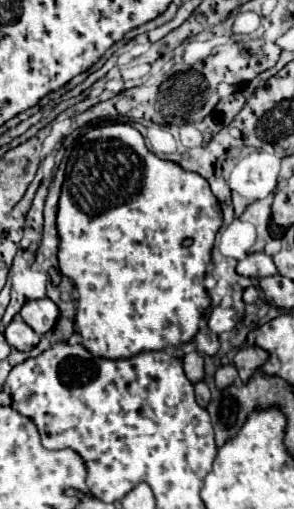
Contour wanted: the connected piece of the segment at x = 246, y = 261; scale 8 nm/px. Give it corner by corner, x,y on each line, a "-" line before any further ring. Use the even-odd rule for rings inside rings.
253,252
237,264
237,274
249,278
265,278
277,274
277,268
271,256
267,256
265,252

